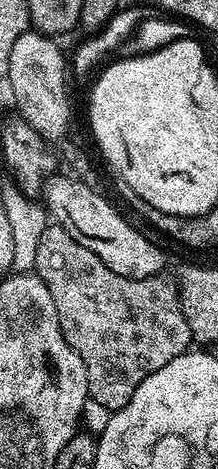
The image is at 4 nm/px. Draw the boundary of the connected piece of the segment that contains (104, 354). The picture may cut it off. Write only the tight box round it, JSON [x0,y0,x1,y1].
[34,223,192,413]

